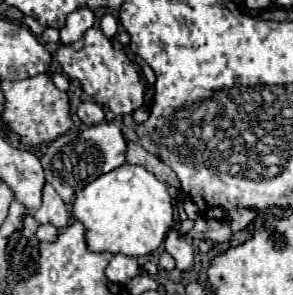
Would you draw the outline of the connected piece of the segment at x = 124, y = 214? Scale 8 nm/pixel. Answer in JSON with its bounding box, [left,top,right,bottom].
[71,163,173,257]

